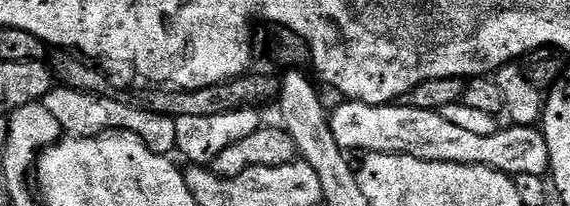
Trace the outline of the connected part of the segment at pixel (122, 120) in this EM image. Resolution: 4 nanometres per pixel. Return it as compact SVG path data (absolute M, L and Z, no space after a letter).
M52 87L44 95L41 102L45 111L50 111L53 119L61 123L64 134L73 137L102 137L104 133L132 133L137 135L149 147L149 151L171 155L176 152L175 144L177 143L177 127L175 118L166 117L150 113L138 104L126 105L123 101L118 101L115 95L102 97L96 93L82 93L62 87Z

